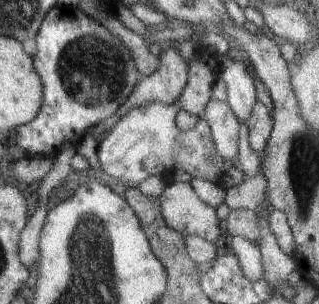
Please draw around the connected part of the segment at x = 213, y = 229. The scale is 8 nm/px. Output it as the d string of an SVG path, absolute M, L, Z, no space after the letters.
M167 182L158 200L160 201L162 219L171 229L175 229L175 231L179 232L182 236L184 234L196 235L209 243L220 244L224 230L221 221L218 220L216 215L217 209L204 203L193 192L190 183Z

